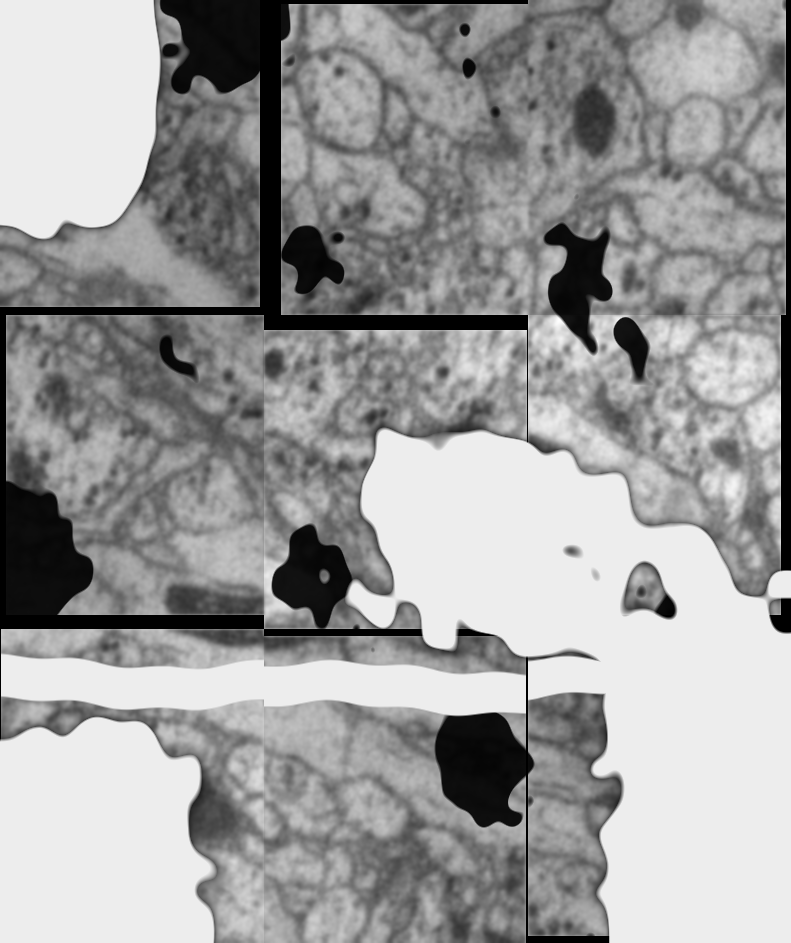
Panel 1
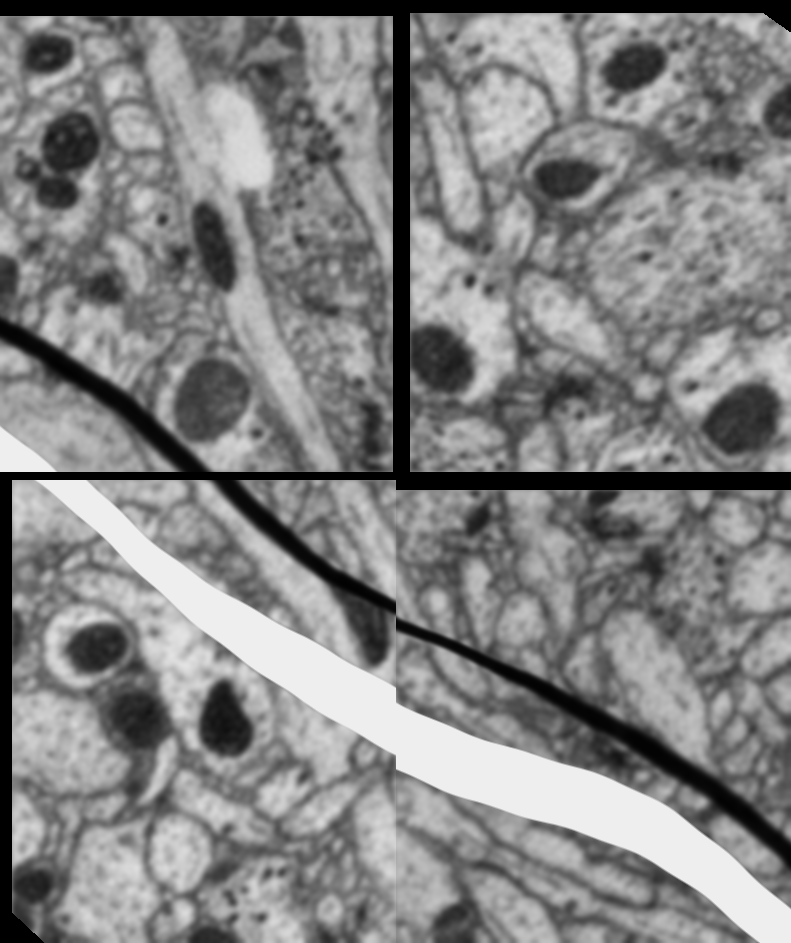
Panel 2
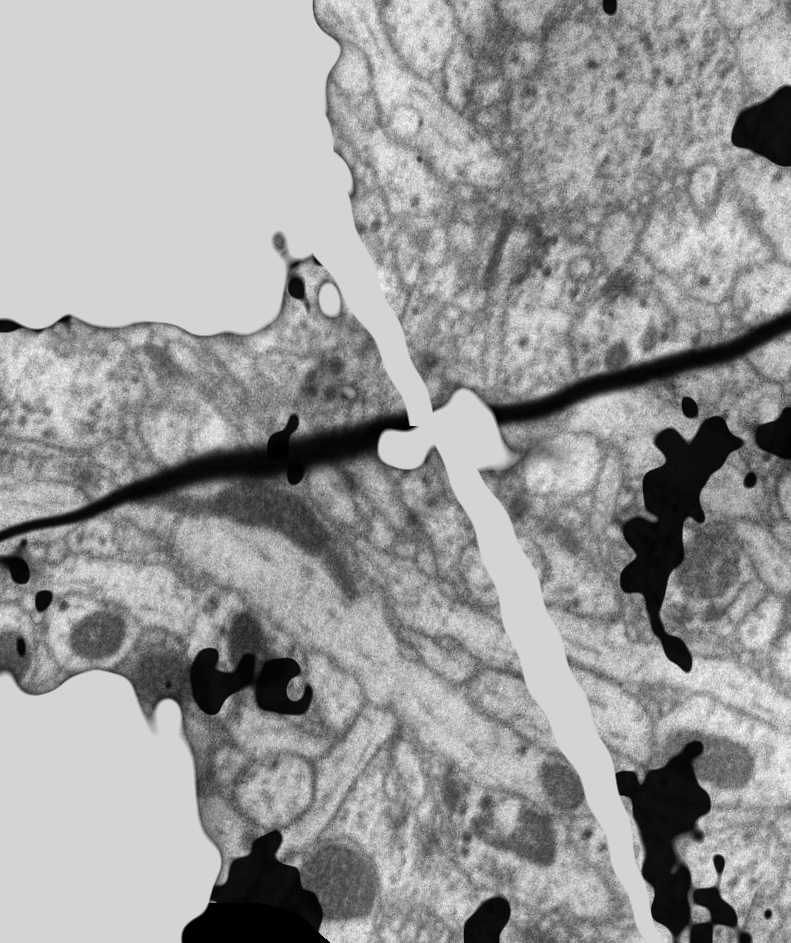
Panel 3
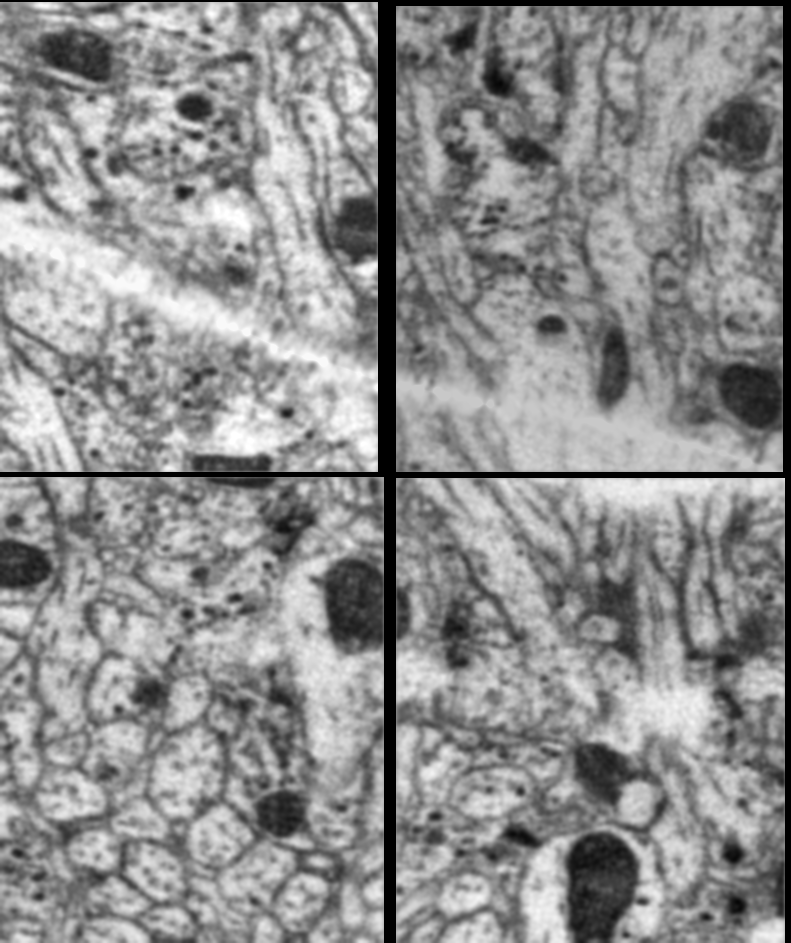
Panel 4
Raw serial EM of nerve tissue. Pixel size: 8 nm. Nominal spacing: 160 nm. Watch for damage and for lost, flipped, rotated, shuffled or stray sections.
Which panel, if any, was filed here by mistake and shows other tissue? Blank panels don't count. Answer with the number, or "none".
none

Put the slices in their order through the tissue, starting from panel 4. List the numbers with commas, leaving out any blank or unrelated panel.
4, 1, 3, 2

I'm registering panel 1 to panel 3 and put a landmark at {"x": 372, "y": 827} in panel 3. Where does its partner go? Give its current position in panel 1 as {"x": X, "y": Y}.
{"x": 435, "y": 934}

